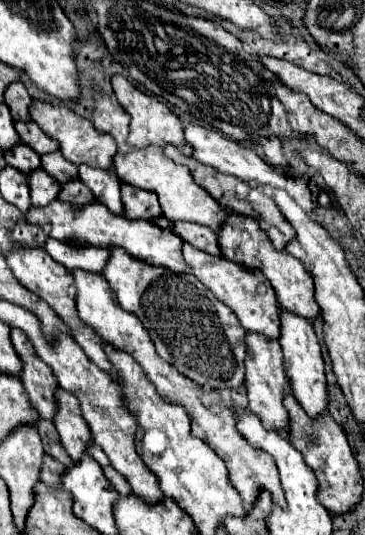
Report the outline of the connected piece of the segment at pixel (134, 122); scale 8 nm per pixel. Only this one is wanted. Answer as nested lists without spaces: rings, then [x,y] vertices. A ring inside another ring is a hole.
[[[112,75],[112,87],[114,87],[114,95],[116,95],[118,103],[130,115],[130,135],[128,135],[128,143],[132,147],[146,147],[146,145],[158,145],[158,147],[162,147],[162,145],[168,145],[168,143],[174,145],[174,147],[180,147],[180,149],[186,147],[180,119],[158,97],[140,91],[136,85],[132,85],[122,75]]]

